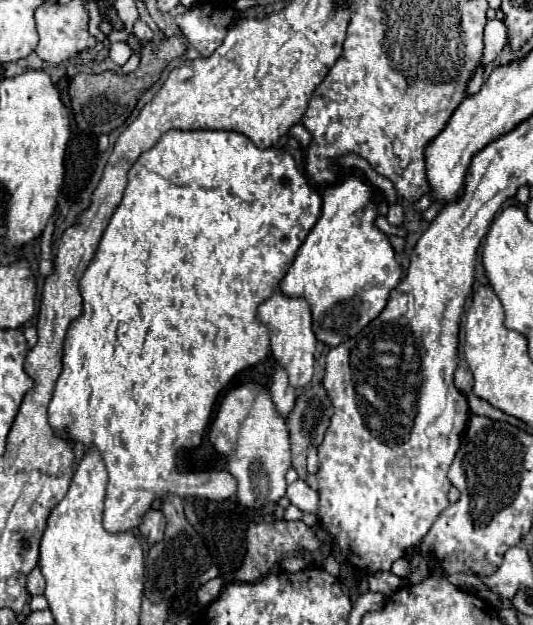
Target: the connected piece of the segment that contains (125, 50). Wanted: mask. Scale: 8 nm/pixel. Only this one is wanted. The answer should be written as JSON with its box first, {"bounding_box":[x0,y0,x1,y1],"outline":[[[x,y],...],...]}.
{"bounding_box":[109,43,131,65],"outline":[[[111,43],[111,49],[109,49],[109,57],[117,63],[117,65],[125,65],[127,59],[131,57],[131,49],[127,43]]]}

